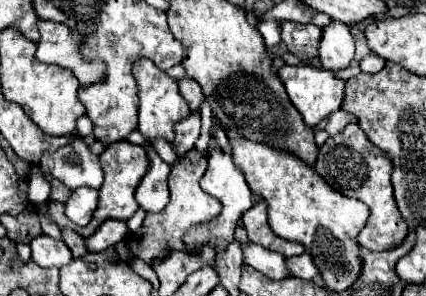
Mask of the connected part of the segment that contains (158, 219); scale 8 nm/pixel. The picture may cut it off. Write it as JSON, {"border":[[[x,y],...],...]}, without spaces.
{"border":[[[195,149],[185,153],[183,157],[179,157],[171,165],[171,175],[169,175],[171,201],[167,203],[167,207],[163,211],[147,213],[141,229],[129,237],[129,249],[131,249],[133,257],[143,259],[145,263],[153,265],[155,261],[163,261],[169,255],[169,251],[173,251],[173,249],[187,251],[183,235],[195,225],[209,223],[209,221],[217,219],[217,215],[221,213],[221,203],[215,197],[207,195],[199,187],[199,179],[203,177],[205,169],[207,169],[207,157],[203,157]]]}

